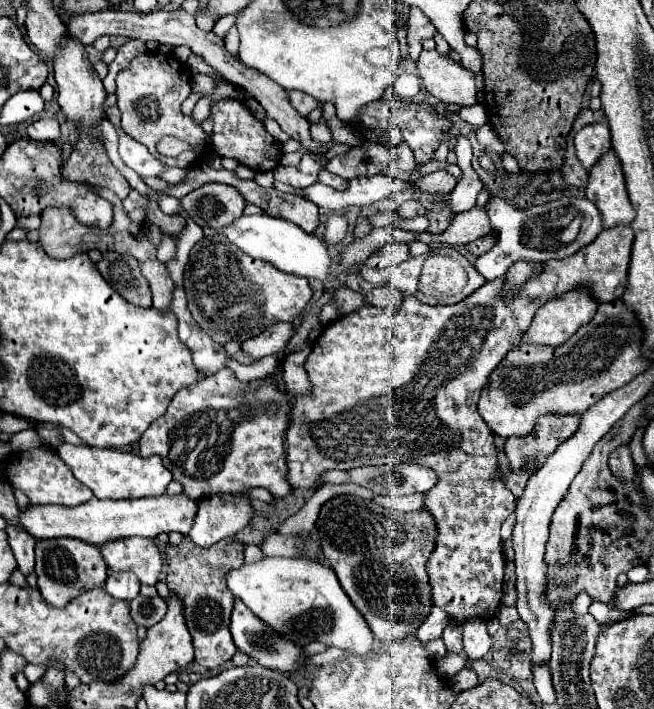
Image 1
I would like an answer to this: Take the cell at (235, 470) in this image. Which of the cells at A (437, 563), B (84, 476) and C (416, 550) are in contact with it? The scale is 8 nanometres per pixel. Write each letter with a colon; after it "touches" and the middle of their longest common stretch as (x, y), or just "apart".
A: touches (288, 472)
B: touches (161, 460)
C: apart

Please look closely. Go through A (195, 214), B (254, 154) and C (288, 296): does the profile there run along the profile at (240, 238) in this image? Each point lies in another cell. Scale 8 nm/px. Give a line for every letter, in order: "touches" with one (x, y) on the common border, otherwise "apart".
A: touches (231, 223)
B: apart
C: touches (259, 258)

